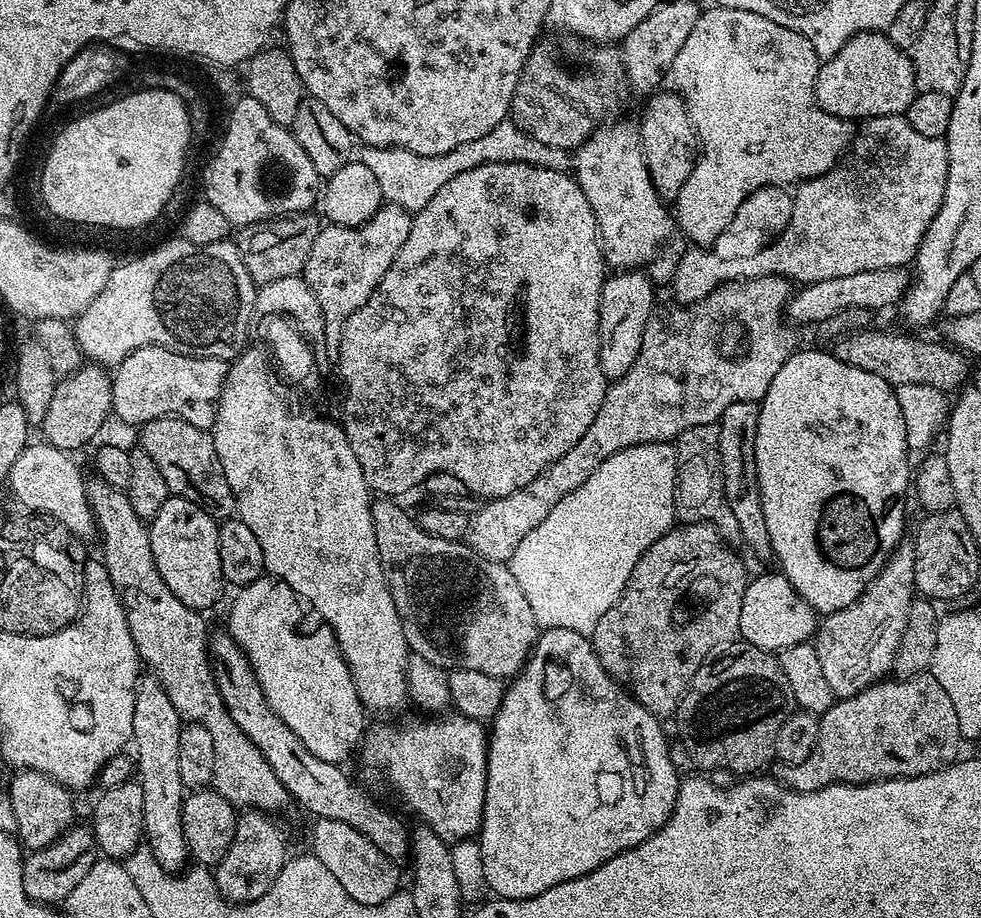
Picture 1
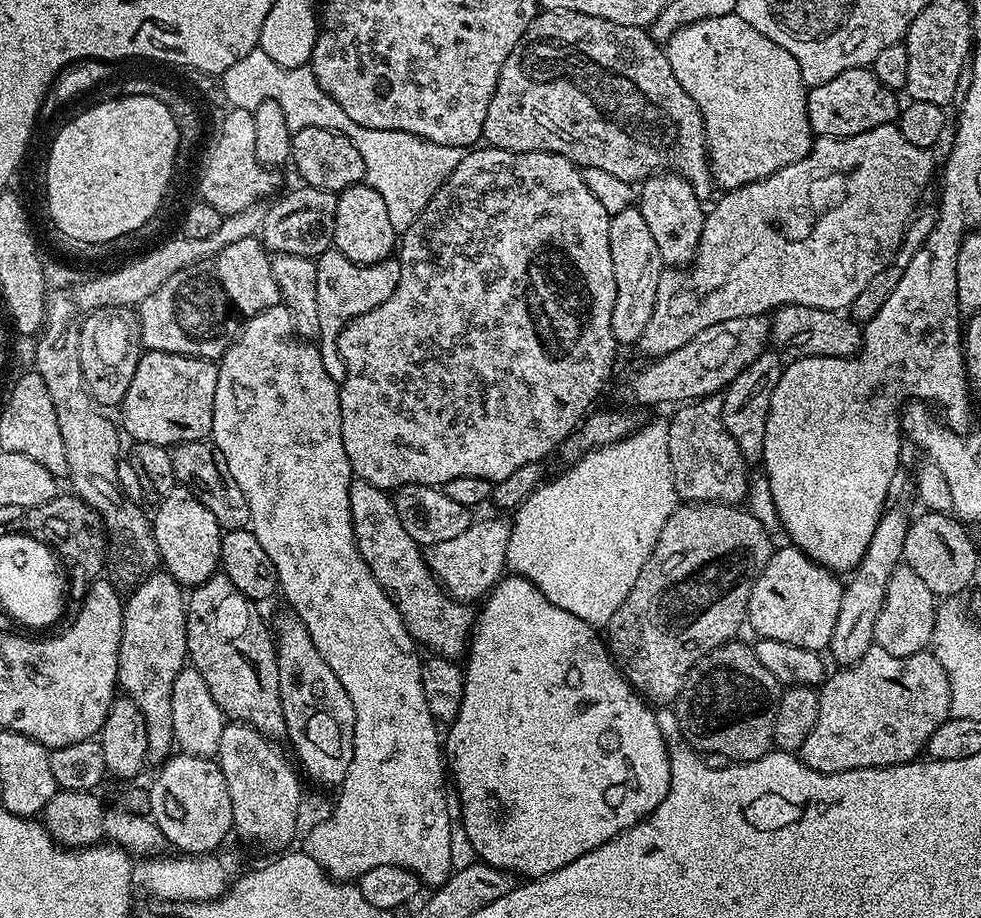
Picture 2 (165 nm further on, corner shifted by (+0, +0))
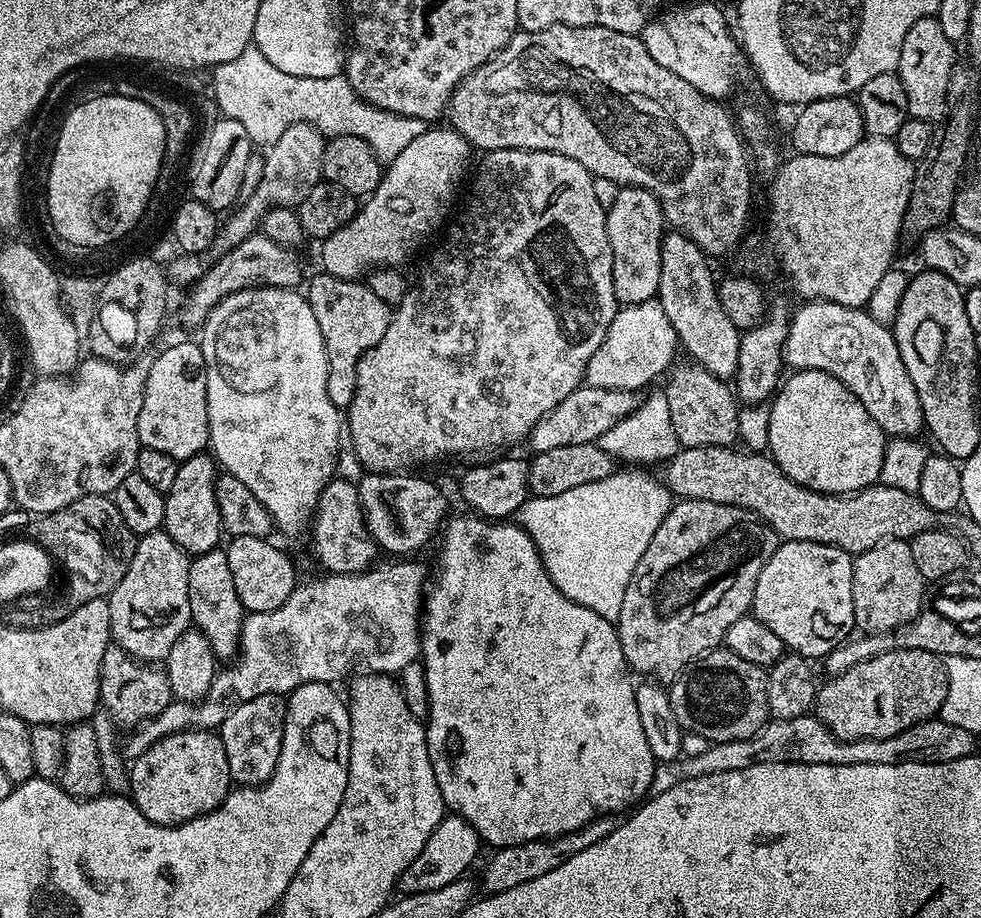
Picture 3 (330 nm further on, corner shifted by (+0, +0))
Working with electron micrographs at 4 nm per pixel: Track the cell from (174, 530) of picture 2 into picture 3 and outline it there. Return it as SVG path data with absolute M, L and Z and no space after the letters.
M201 454L188 460L179 461L180 469L174 478L174 486L164 497L163 531L189 557L201 556L221 543L220 511L216 497L216 477L218 465L211 455Z

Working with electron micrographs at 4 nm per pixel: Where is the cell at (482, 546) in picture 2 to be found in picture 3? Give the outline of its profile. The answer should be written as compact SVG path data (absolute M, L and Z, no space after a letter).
M416 558L393 560L396 560L393 564L381 563L369 568L367 572L328 574L325 575L325 580L297 583L290 598L286 598L286 602L282 602L278 610L247 613L240 631L240 651L231 665L233 668L224 666L217 671L210 690L199 703L173 699L172 703L166 706L166 710L154 714L154 718L144 724L135 725L125 740L123 737L123 755L128 758L138 757L154 742L175 732L186 732L189 728L219 729L220 723L234 709L242 706L242 702L250 702L250 698L258 698L258 694L287 694L306 682L337 682L336 680L342 679L344 675L347 677L353 671L352 663L356 659L364 660L365 666L368 667L365 669L372 674L399 674L406 666L410 666L410 662L420 660L422 609L430 572L429 569L427 572Z

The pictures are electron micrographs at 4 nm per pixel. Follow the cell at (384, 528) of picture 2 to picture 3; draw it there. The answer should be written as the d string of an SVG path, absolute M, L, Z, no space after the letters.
M333 478L322 490L316 504L316 514L312 517L312 548L320 559L320 564L332 574L342 572L367 572L377 563L376 539L364 521L364 511L360 509L360 490L355 483Z

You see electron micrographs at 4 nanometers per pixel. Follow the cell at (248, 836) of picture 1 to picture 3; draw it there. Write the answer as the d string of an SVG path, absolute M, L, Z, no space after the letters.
M271 692L258 694L250 702L242 702L220 723L218 735L230 762L230 774L240 786L262 786L274 774L282 750L284 715L288 709L283 695Z

